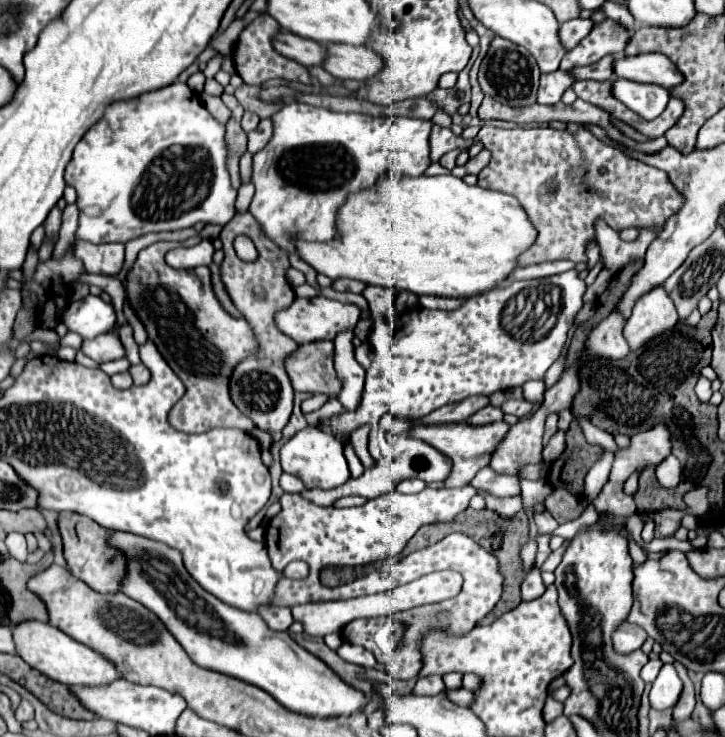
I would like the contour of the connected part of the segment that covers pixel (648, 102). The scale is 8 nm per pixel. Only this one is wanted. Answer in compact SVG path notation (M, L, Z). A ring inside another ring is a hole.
M619 78L615 80L615 98L619 98L629 110L637 112L641 118L651 120L665 110L671 94L667 88L657 84L639 84Z

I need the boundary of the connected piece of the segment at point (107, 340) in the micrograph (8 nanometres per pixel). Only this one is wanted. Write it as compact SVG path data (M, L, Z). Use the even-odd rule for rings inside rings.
M111 332L107 334L99 334L91 340L83 340L81 344L81 352L89 358L93 358L95 362L109 362L109 360L117 360L123 358L125 350L123 344L119 342L119 338Z

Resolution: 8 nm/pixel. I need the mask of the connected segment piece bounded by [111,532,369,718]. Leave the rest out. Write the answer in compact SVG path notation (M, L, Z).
M113 532L111 542L123 546L131 558L123 594L155 612L165 622L167 630L175 634L177 642L187 648L195 664L255 684L287 710L309 718L351 716L369 706L369 698L363 692L349 686L321 658L299 646L289 632L275 632L259 614L227 608L217 598L211 598L189 576L175 548L127 532Z

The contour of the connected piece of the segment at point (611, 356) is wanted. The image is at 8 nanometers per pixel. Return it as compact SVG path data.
M613 310L589 336L585 342L587 350L585 356L589 358L607 358L607 360L619 360L629 354L629 344L623 336L623 328L627 324L627 318Z

